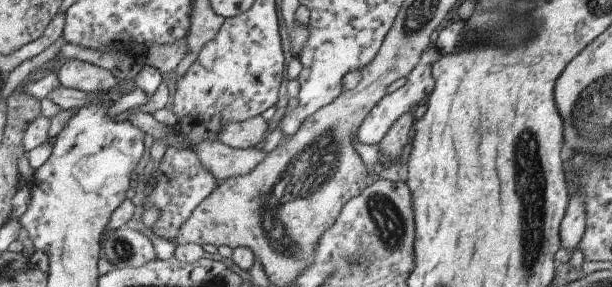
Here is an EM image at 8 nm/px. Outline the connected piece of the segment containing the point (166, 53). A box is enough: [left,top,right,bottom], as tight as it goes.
[142,32,189,76]

